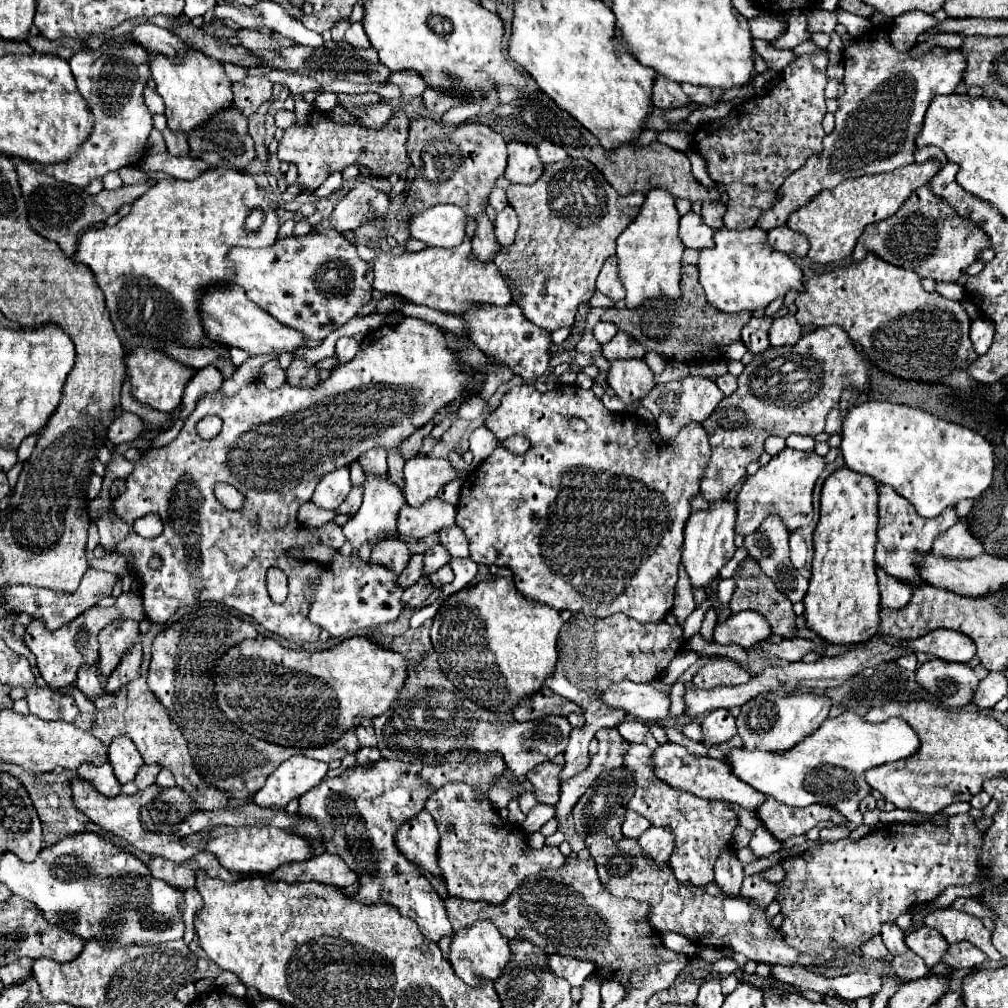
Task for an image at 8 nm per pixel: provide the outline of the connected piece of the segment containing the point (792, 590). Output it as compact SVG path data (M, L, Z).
M769 516L761 528L749 536L745 536L745 548L753 560L759 562L761 570L775 582L775 586L781 590L781 594L787 594L791 602L801 602L803 596L807 594L807 578L799 574L799 570L791 564L789 560L789 530L777 516Z

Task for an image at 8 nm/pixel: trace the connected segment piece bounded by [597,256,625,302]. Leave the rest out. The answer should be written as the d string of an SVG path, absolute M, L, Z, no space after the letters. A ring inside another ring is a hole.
M613 256L605 260L605 266L597 278L597 290L615 302L625 298L625 290L623 290L621 282L617 282L617 260Z

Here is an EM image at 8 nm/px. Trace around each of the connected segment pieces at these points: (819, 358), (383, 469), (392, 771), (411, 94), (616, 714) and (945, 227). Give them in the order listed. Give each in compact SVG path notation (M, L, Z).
M825 326L825 328L817 328L817 330L813 330L811 334L807 334L807 336L803 336L795 346L791 346L791 348L781 348L781 350L777 350L777 348L769 348L769 350L765 350L763 354L757 354L755 358L753 358L753 362L749 364L749 366L745 366L745 370L739 374L739 388L731 394L731 396L725 396L721 402L719 402L719 406L717 406L717 410L703 422L703 428L707 430L707 436L709 436L709 446L711 446L711 460L709 460L709 464L707 464L707 468L705 468L705 474L701 476L701 496L707 500L707 502L715 502L715 500L721 500L721 498L725 498L743 478L745 478L745 468L747 468L747 464L749 462L753 462L753 460L759 460L759 456L763 454L763 450L761 450L761 446L763 446L763 442L769 438L769 436L781 436L781 438L787 438L789 434L803 434L803 436L817 436L819 432L823 432L823 428L825 428L825 418L827 418L827 414L831 412L831 408L833 406L837 406L839 404L839 398L841 398L841 394L843 394L843 390L847 390L847 388L851 388L853 392L869 392L869 388L871 388L871 384L869 384L869 362L863 358L863 354L853 346L853 342L851 342L851 338L845 334L845 330L841 328L841 326Z
M373 448L373 450L365 452L357 462L361 464L365 476L387 478L387 452L385 450Z
M487 756L471 764L447 762L443 766L379 760L371 766L355 766L337 778L325 778L299 798L297 814L315 820L323 834L325 850L343 858L359 876L359 890L351 896L355 902L391 904L403 916L413 918L427 940L439 942L443 936L453 934L445 914L445 902L419 868L397 850L395 834L401 824L409 822L423 810L425 800L443 784L465 782L477 792L477 798L485 798L485 794L497 784L497 778L505 774L507 766L501 756Z
M403 70L403 72L393 72L389 76L391 84L397 84L401 88L401 98L403 102L411 102L415 98L419 98L425 90L425 82L421 82L421 78L417 78L417 74L413 74L413 70Z
M583 612L573 614L572 618L562 626L557 644L557 668L551 680L545 682L555 694L577 702L585 710L585 726L581 730L573 730L569 738L569 746L565 752L565 768L561 772L561 782L569 780L571 776L579 774L589 766L587 746L595 738L595 732L603 726L617 726L623 720L625 710L611 708L603 704L601 696L603 690L609 688L613 682L653 682L659 680L673 660L673 656L683 646L683 630L681 626L669 626L667 622L641 626L633 622L633 618L625 614L613 614L607 618L593 618L585 616Z
M927 184L913 196L909 196L897 214L869 224L863 230L857 240L853 260L861 262L869 252L873 252L881 260L901 268L909 268L919 276L927 276L937 282L955 282L963 274L963 270L977 260L979 250L987 246L989 238L985 238L985 234L981 234L977 226L953 214L953 208L949 208L949 204L943 204L941 198L933 196Z

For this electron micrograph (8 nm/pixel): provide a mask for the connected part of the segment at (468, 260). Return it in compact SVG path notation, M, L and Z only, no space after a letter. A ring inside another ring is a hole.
M465 238L465 242L457 248L425 248L421 252L405 252L401 256L395 252L379 252L373 272L375 290L405 298L413 304L425 304L453 316L463 316L467 310L481 304L507 306L511 302L511 292L497 266L493 262L483 264L477 258L471 258L471 238Z

